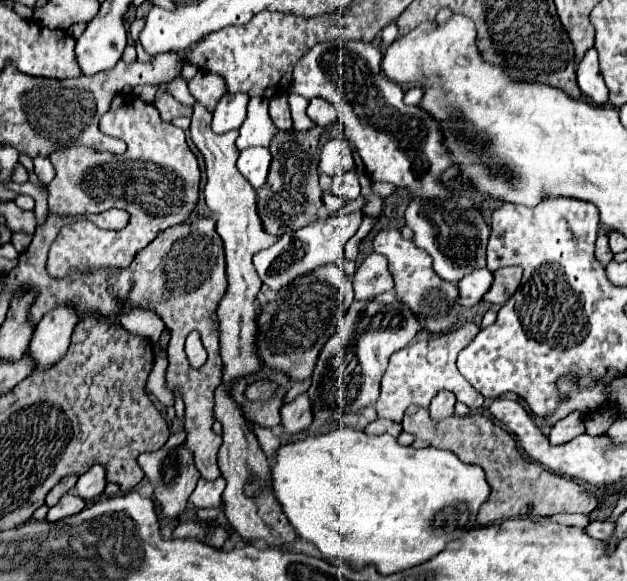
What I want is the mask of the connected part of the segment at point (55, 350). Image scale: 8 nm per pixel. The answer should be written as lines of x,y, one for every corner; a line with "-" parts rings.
60,305
42,317
28,347
30,353
34,353
36,369
44,369
62,359
62,355
68,351
78,319
78,313
74,313
70,305

